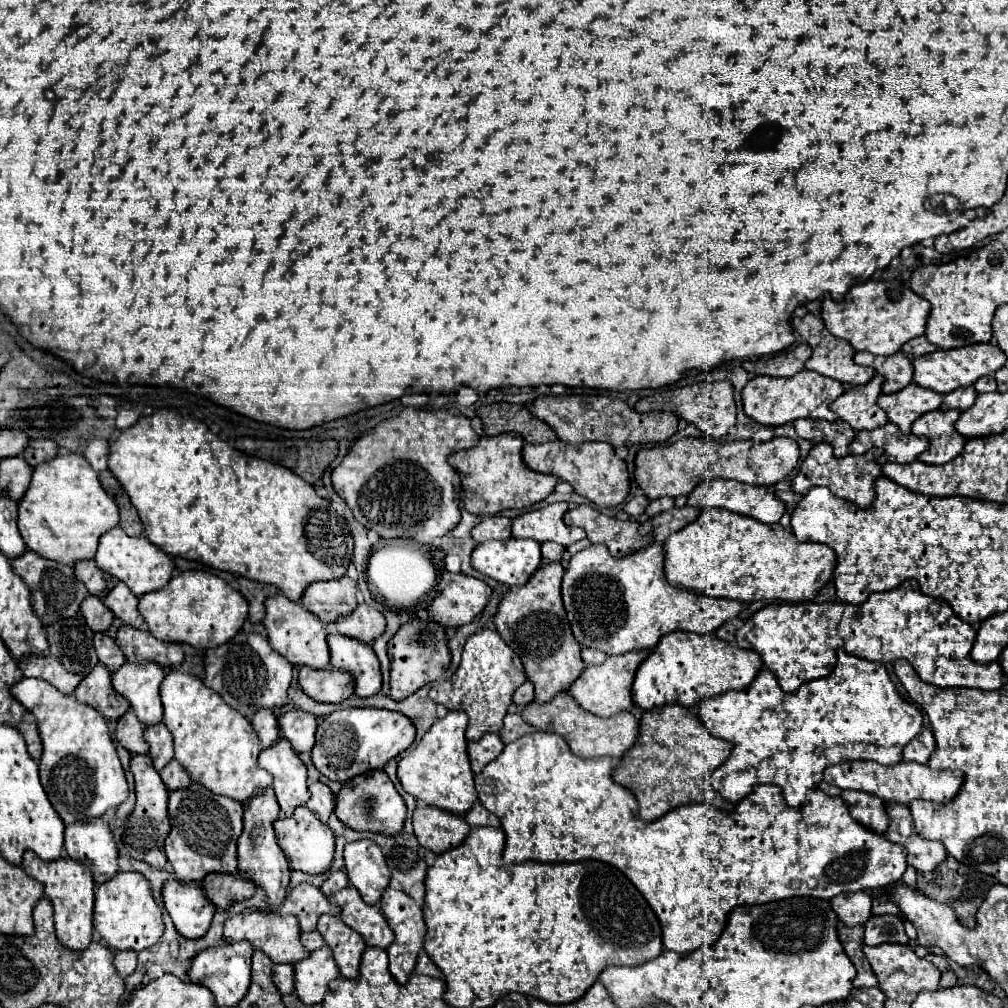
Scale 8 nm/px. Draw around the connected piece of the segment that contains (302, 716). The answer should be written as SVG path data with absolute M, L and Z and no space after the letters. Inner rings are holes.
M290 710L280 716L282 736L292 742L294 752L310 752L314 746L314 734L318 728L318 718L304 710Z

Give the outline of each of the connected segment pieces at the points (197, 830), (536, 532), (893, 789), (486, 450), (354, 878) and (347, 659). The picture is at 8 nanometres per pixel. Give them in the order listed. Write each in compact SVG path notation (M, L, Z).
M192 782L188 788L170 792L170 822L172 830L166 838L166 856L172 864L172 870L182 882L198 882L208 872L236 872L236 840L242 832L242 804L214 794L198 782Z
M556 502L538 510L524 512L512 520L512 536L532 538L538 542L552 540L562 546L568 546L574 540L570 528L562 522L566 510L568 510L568 502Z
M856 760L856 762L840 762L836 766L828 766L824 770L824 780L842 790L846 790L846 788L864 790L886 802L898 802L898 804L906 804L906 806L916 798L946 804L960 790L960 784L964 782L964 772L962 770L932 770L926 764L914 764L914 762L906 762L906 760L892 764L892 766Z
M516 432L500 436L482 436L478 446L470 450L454 452L448 462L458 472L462 484L462 504L468 512L480 516L492 516L506 508L528 508L534 502L544 500L556 486L556 476L538 474L522 462L524 440Z
M372 840L350 842L344 848L344 862L348 880L360 892L362 900L376 904L390 884L390 870L386 866L384 854Z
M342 634L328 636L330 646L330 668L346 670L356 680L356 696L374 696L380 692L382 676L380 662L370 644Z

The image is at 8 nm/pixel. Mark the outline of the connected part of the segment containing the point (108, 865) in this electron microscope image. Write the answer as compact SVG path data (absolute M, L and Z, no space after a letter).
M102 818L74 822L66 826L64 850L92 870L96 886L118 872L118 848L114 834Z

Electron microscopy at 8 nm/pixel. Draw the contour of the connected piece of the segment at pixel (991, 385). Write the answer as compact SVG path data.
M982 376L982 378L976 380L974 388L976 388L976 392L994 392L996 380L994 380L994 376Z

